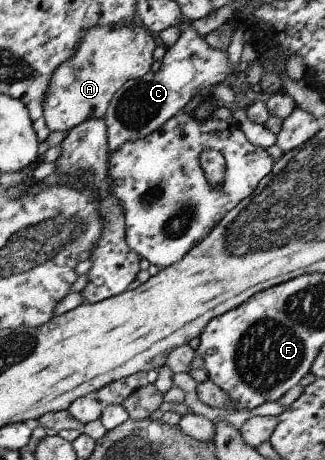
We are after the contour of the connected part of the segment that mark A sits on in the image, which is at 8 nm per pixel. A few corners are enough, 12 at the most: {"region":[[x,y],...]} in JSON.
{"region":[[95,25],[49,77],[47,130],[103,119],[150,70],[143,26]]}

